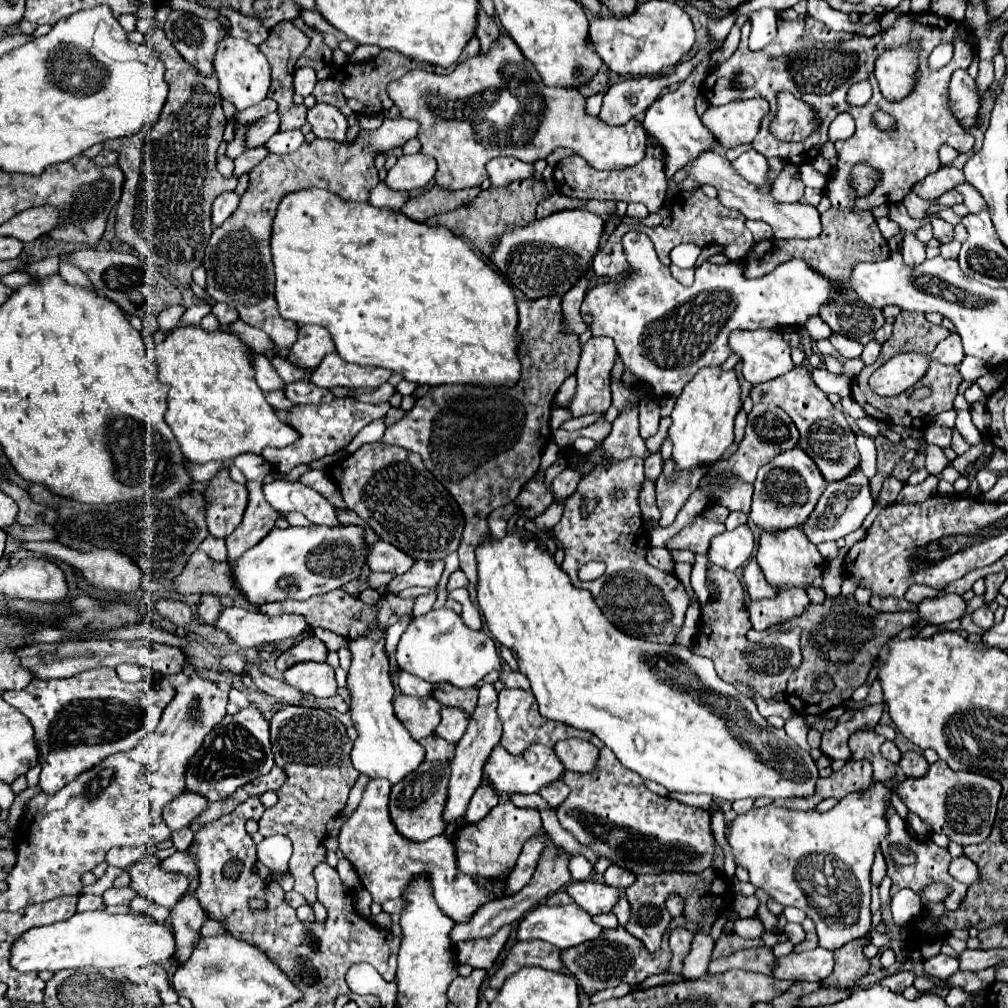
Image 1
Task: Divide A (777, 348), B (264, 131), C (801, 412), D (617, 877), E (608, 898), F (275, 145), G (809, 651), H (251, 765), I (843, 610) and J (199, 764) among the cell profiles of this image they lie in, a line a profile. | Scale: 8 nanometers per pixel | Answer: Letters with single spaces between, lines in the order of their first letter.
A
B
C
D
E
F
G I
H J

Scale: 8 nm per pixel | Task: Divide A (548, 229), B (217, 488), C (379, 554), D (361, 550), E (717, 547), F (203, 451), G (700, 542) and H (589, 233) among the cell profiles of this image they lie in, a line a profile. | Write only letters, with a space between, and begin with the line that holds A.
A H
B
C
D
E
F
G

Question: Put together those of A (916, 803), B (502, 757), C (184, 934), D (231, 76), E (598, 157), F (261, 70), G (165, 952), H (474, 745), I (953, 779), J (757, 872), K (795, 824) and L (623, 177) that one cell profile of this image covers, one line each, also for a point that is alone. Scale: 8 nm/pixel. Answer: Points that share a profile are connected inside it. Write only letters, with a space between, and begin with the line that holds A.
A I
B
C
D F
E
G
H
J K
L

